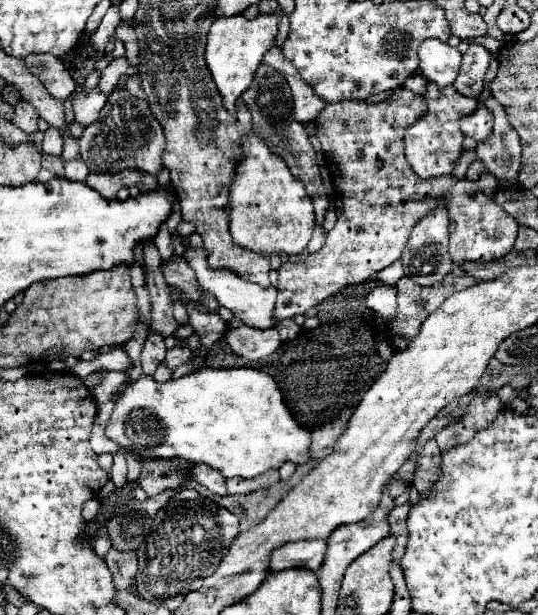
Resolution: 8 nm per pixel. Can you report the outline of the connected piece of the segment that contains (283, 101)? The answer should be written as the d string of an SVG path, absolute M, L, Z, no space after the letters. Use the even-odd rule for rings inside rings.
M259 64L251 86L243 92L241 98L243 98L245 106L251 110L255 132L265 138L267 146L275 154L283 156L283 160L287 162L293 176L297 176L299 180L305 182L305 190L311 198L321 196L321 204L315 204L315 218L319 224L323 224L323 216L327 210L327 194L325 194L323 180L321 180L321 166L317 164L317 152L311 146L309 138L305 136L303 124L293 120L293 98L291 98L291 88L285 82L285 76L281 76L281 72L273 72L273 68L269 64ZM313 178L315 178L315 184L309 184L309 182L313 182Z

